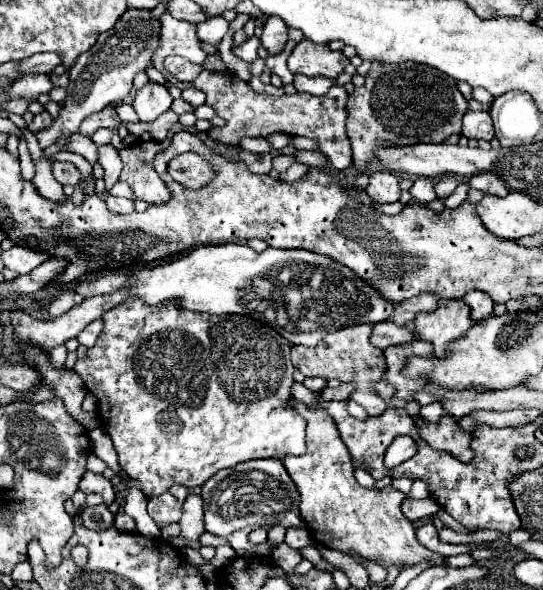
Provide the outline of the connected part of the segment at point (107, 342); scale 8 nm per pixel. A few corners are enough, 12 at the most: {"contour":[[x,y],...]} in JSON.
{"contour":[[126,300],[74,370],[148,498],[306,452],[290,342]]}

